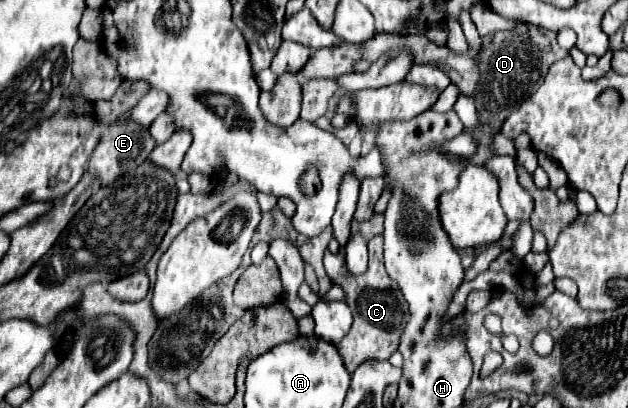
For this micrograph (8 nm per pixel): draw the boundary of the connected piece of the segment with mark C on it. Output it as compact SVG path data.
M375 236L373 240L369 240L369 256L371 256L369 270L361 276L349 274L349 270L345 266L345 260L341 256L329 254L329 250L325 252L323 258L323 266L325 266L327 276L331 278L333 284L343 288L345 302L349 304L349 308L355 308L353 326L351 326L349 334L345 334L345 338L337 344L337 352L341 352L341 358L345 362L345 368L349 370L349 374L353 374L353 370L365 360L389 360L389 356L397 350L401 330L403 330L405 322L409 320L409 314L407 314L405 306L401 306L403 296L401 296L399 288L395 286L395 282L385 272L385 266L383 266L383 238L381 236Z

